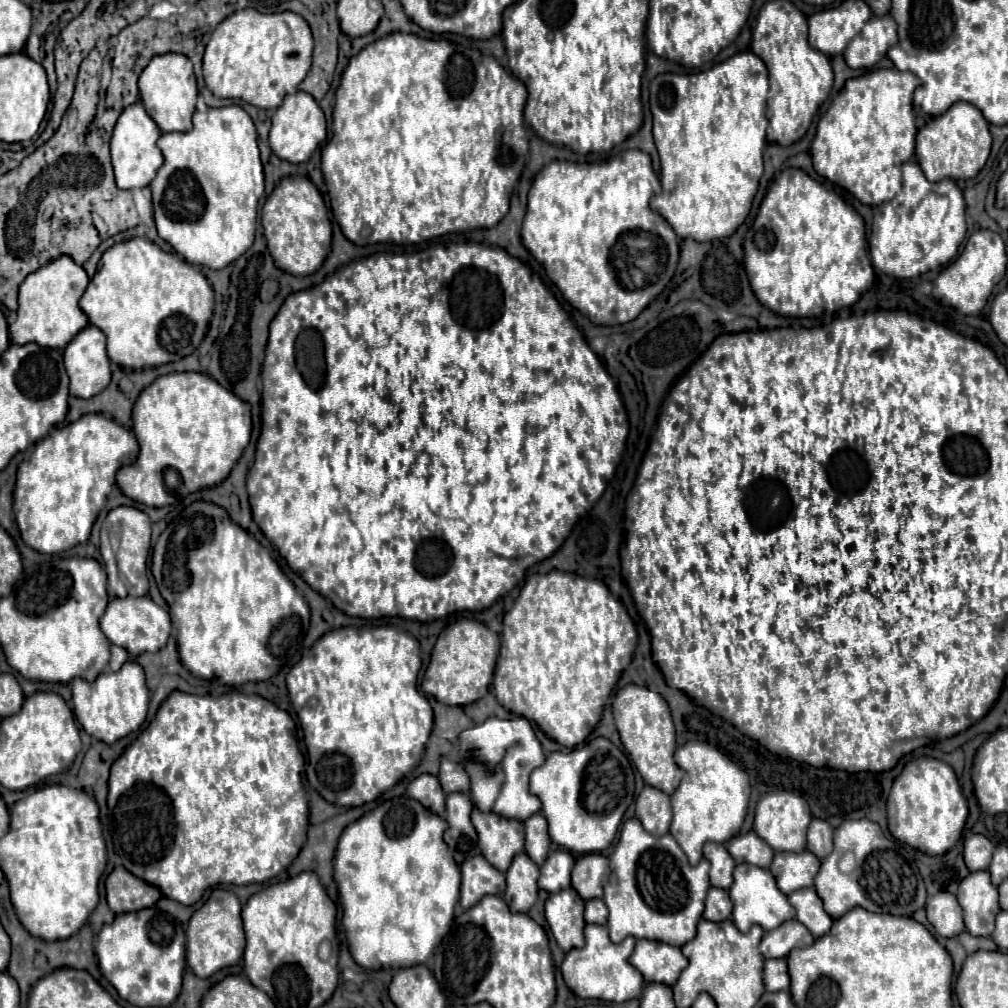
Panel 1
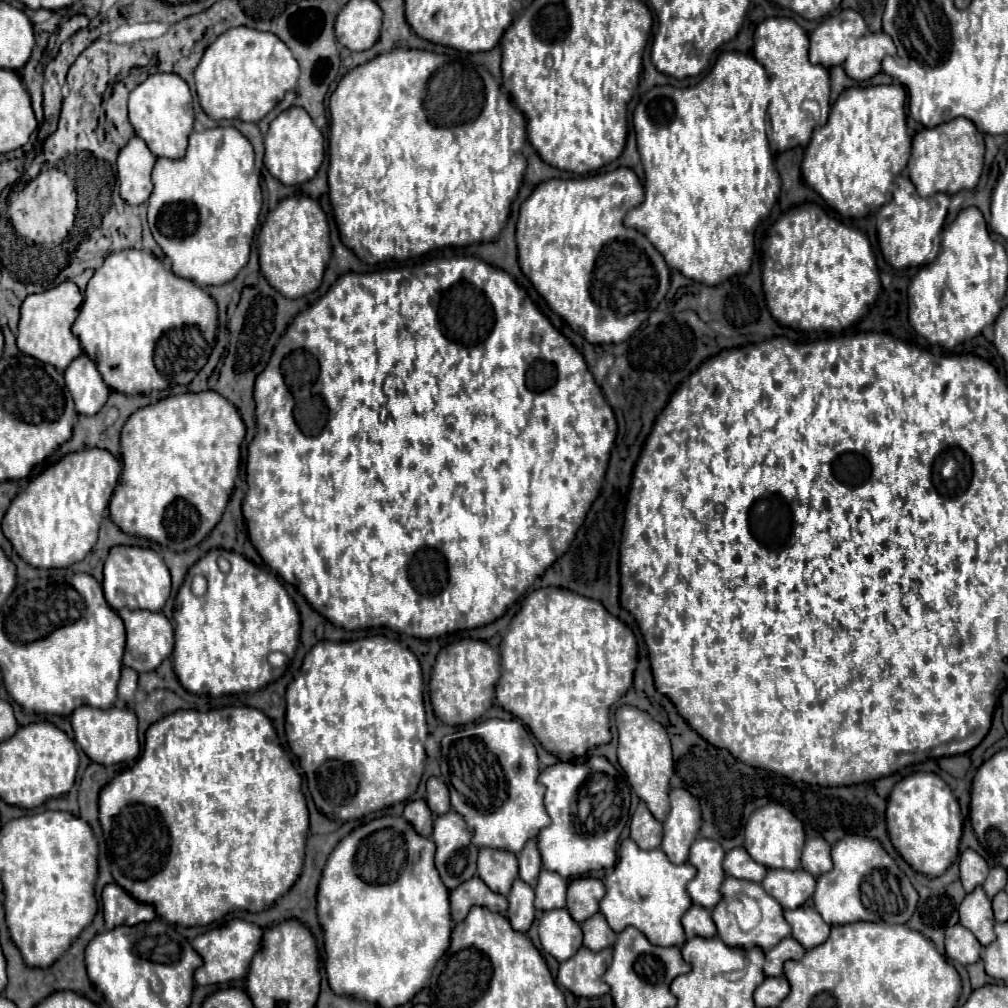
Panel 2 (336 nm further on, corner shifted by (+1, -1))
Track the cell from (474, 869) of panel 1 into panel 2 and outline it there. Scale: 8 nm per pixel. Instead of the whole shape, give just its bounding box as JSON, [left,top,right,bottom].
[451,876,507,922]

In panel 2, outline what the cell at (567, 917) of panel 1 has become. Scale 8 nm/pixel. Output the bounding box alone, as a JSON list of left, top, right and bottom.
[539,908,583,962]

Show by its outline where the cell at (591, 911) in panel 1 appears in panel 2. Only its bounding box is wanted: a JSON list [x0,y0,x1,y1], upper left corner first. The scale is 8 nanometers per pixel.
[581,912,617,952]

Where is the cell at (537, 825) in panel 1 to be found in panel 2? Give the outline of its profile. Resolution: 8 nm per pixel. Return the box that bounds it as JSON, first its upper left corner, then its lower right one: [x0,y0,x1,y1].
[519,840,541,888]

